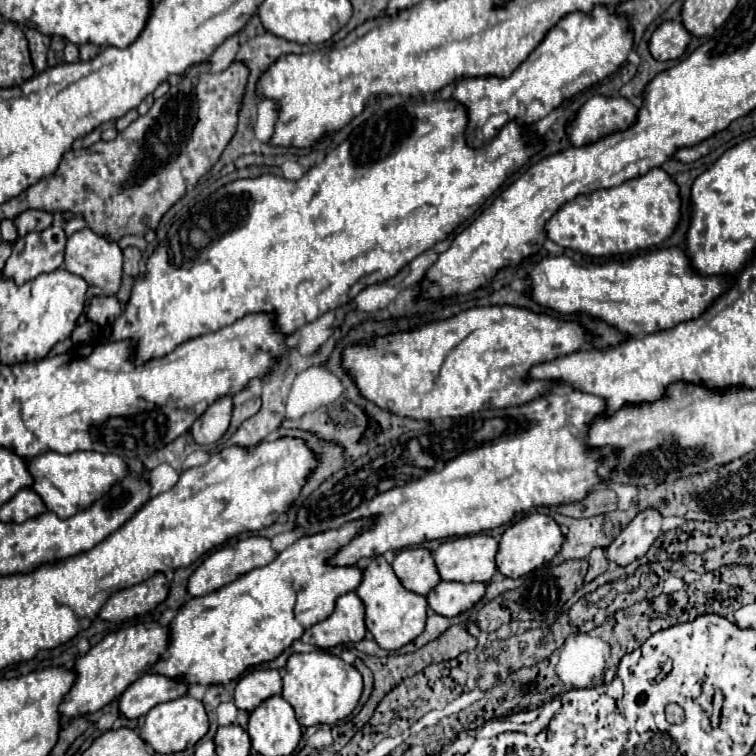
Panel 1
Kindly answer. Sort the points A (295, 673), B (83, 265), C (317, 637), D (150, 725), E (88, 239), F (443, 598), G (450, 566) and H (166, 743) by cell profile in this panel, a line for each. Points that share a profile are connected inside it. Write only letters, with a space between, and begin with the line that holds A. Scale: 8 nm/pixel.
A
B E
C
D H
F
G

